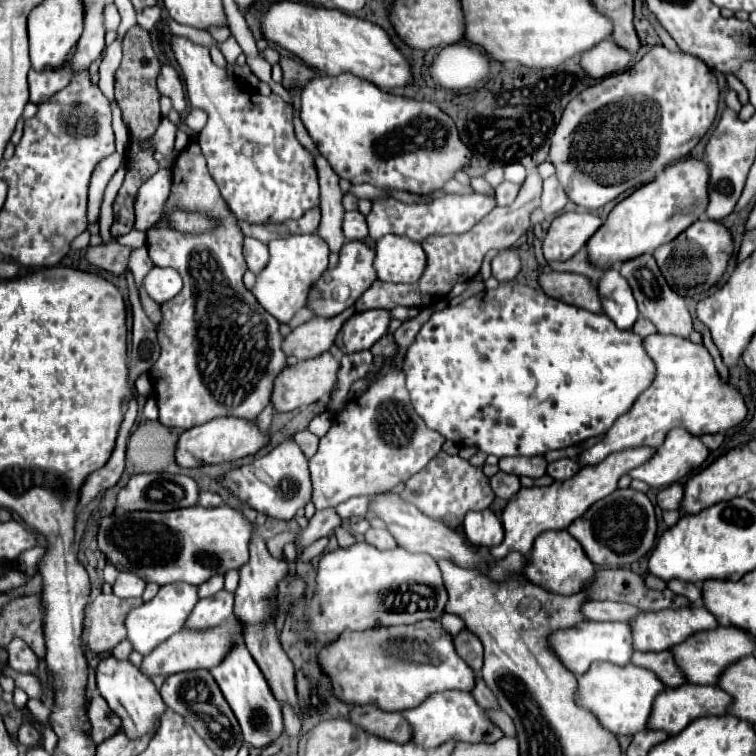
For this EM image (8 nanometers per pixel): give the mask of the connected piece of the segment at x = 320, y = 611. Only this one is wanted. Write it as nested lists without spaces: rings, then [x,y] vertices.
[[[357,542],[351,548],[337,548],[333,552],[327,552],[321,556],[319,568],[317,568],[317,594],[309,600],[309,612],[307,612],[307,624],[313,632],[331,632],[331,634],[341,634],[343,630],[369,630],[375,626],[393,626],[393,624],[415,624],[419,620],[425,618],[439,618],[445,612],[445,604],[447,604],[447,590],[443,590],[443,578],[439,574],[439,566],[437,562],[427,556],[427,554],[411,554],[407,550],[403,550],[401,546],[397,546],[395,550],[377,550],[375,546],[367,544],[367,542]]]

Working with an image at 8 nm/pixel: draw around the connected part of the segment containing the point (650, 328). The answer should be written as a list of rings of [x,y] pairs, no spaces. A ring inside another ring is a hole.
[[[639,316],[639,320],[635,322],[635,326],[633,326],[631,330],[633,330],[635,334],[643,336],[643,338],[647,338],[647,336],[651,336],[651,334],[657,334],[657,330],[655,330],[653,322],[647,322],[643,316]]]

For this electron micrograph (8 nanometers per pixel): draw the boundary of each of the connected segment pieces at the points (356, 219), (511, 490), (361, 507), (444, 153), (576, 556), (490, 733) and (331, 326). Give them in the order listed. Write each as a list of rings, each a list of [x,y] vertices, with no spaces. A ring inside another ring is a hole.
[[[347,212],[343,220],[343,234],[347,240],[363,240],[367,238],[367,222],[361,212]]]
[[[497,472],[495,476],[491,476],[491,488],[493,488],[495,496],[509,500],[509,498],[511,498],[513,494],[517,494],[519,488],[521,488],[521,484],[519,484],[519,476]]]
[[[355,496],[337,506],[337,512],[341,518],[351,518],[351,516],[365,516],[369,510],[369,498],[367,496]]]
[[[351,74],[321,76],[303,86],[301,122],[323,158],[331,162],[331,168],[351,184],[373,184],[383,190],[393,188],[413,194],[433,194],[435,190],[441,190],[455,172],[463,170],[471,162],[471,150],[467,150],[459,138],[455,122],[433,102],[383,92],[375,84]]]
[[[549,530],[547,534],[539,534],[539,538],[535,538],[533,554],[529,560],[531,562],[525,568],[525,576],[533,584],[537,584],[549,592],[555,592],[555,594],[563,594],[563,596],[577,594],[595,576],[593,562],[587,558],[583,548],[579,546],[579,542],[575,542],[575,538],[571,538],[571,534],[567,530],[561,530],[561,532]]]
[[[461,690],[431,694],[431,698],[415,706],[415,710],[405,710],[401,714],[411,724],[411,730],[413,730],[411,742],[423,748],[437,748],[443,742],[453,738],[459,742],[497,742],[499,738],[503,738],[503,732],[487,720],[483,708],[477,706],[473,696]]]
[[[351,306],[333,318],[311,318],[309,322],[297,326],[295,330],[291,330],[291,334],[285,336],[283,352],[287,356],[295,356],[297,360],[309,360],[327,352],[333,346],[343,322],[351,318],[355,312],[357,310]]]

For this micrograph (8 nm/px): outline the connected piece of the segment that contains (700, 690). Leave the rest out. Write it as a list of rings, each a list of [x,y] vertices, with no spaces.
[[[687,684],[679,686],[679,690],[663,690],[659,698],[655,698],[655,710],[651,710],[651,722],[647,722],[649,730],[663,730],[671,736],[679,734],[691,720],[699,716],[721,716],[727,712],[727,706],[731,704],[731,696],[723,692],[719,686],[699,686],[699,684]]]

